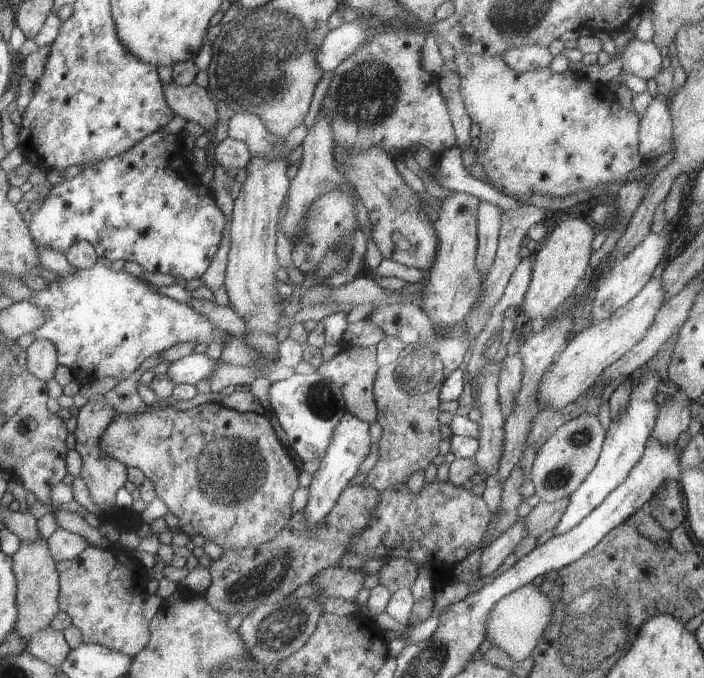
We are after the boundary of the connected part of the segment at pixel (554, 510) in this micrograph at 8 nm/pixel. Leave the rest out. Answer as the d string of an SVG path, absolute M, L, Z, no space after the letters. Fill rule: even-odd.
M568 497L551 503L542 500L538 501L538 504L532 507L528 515L522 517L527 524L529 534L540 536L546 530L556 527L560 519L565 515L568 503Z

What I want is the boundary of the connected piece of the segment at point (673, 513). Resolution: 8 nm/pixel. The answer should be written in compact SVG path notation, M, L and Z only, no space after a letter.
M665 480L645 509L664 530L672 532L679 527L684 520L684 500L678 488L678 481Z

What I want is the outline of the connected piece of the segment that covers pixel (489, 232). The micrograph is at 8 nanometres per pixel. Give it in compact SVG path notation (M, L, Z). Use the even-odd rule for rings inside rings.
M484 201L480 203L478 210L478 256L477 268L484 276L486 283L488 269L492 266L497 255L500 229L502 226L503 210L492 203Z

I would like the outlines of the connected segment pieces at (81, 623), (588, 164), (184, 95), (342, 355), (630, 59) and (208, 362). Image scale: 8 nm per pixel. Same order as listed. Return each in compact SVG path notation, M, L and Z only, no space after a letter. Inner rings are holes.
M88 545L77 559L60 561L59 608L70 615L84 643L102 645L135 657L151 640L142 614L149 573L127 550L100 550Z
M457 52L457 53L456 53L456 54L455 54L455 55L454 55L454 56L453 56L453 59L454 59L454 64L456 64L456 69L455 69L455 71L456 71L456 72L457 72L457 73L458 73L458 74L459 74L459 75L460 75L460 78L461 78L461 83L460 83L460 94L461 94L461 95L462 95L462 98L463 98L463 103L464 103L464 106L465 106L465 107L466 107L466 110L467 110L467 113L468 113L468 114L469 114L469 115L470 115L470 116L471 116L471 119L472 119L472 120L473 120L473 122L476 122L476 124L478 124L478 126L479 126L479 128L480 128L480 135L479 135L479 136L478 136L478 138L479 138L479 139L480 139L480 144L478 144L478 149L476 149L476 150L475 150L475 161L474 161L474 164L473 164L473 166L472 166L472 167L470 167L470 168L469 168L469 169L468 169L468 168L467 168L467 171L468 171L468 172L469 172L469 173L470 173L470 176L473 176L473 177L474 177L474 178L475 178L475 179L478 179L478 180L479 180L479 181L484 181L484 182L485 182L485 183L488 183L488 184L489 184L489 185L492 185L492 186L493 186L493 187L494 187L494 188L495 188L495 189L496 189L496 190L497 190L497 191L500 191L500 192L501 192L501 193L504 193L504 194L505 194L505 195L510 195L510 196L512 196L512 197L516 197L516 198L517 198L517 199L518 199L518 200L519 200L519 199L521 199L521 198L528 198L528 196L532 196L532 195L533 195L533 194L539 194L539 195L542 195L542 196L546 196L546 197L556 197L556 196L562 196L562 197L564 197L564 196L568 196L568 195L570 195L570 194L574 194L574 193L575 193L575 192L584 192L584 191L586 191L586 190L587 190L587 191L588 191L588 190L592 190L592 189L594 189L594 188L596 188L596 187L597 187L597 186L600 186L600 184L610 184L610 185L609 185L609 186L608 186L608 187L607 187L607 189L606 189L606 190L608 190L608 188L610 188L610 186L613 186L613 187L619 187L619 186L620 186L620 185L622 185L622 184L623 184L623 183L622 183L622 182L621 182L621 181L622 181L622 180L624 180L624 179L625 179L625 178L626 178L626 177L627 177L627 175L628 175L628 174L630 174L630 172L632 172L632 171L634 171L634 170L636 170L636 168L638 168L638 167L639 167L639 166L641 166L641 165L642 165L642 164L644 164L644 160L643 160L643 157L641 157L641 156L640 156L640 153L639 153L639 131L640 131L640 128L639 128L639 120L640 120L640 119L641 119L641 118L640 118L640 117L639 117L639 115L638 115L638 114L637 114L637 113L636 113L636 112L634 112L634 111L632 111L632 110L628 110L628 109L625 109L625 108L622 108L622 106L620 106L620 103L619 103L619 102L618 102L618 101L617 101L617 100L616 100L616 96L615 96L615 94L614 94L614 92L612 92L612 90L609 90L609 89L608 89L608 88L607 88L607 87L605 87L605 86L604 86L604 85L603 85L603 84L601 84L601 83L598 83L598 82L593 82L593 83L592 83L592 82L589 82L589 81L588 81L588 80L587 80L587 79L586 79L586 78L585 78L585 77L584 77L584 76L582 76L582 75L580 75L580 74L579 74L579 75L577 75L577 74L574 74L574 75L572 75L572 76L564 76L564 73L555 73L555 72L554 72L554 71L552 71L552 69L550 69L550 67L548 67L548 68L539 68L539 69L532 69L532 70L531 70L531 71L524 71L524 72L518 72L518 71L516 71L516 70L515 70L515 69L513 69L513 68L512 68L512 67L511 67L511 66L509 66L509 65L506 65L506 64L505 64L505 62L504 62L504 61L503 61L503 58L502 58L502 57L501 57L501 56L500 56L500 55L494 55L494 56L488 56L488 55L475 55L475 54L468 54L468 53L465 53L465 52Z
M171 82L165 86L167 103L172 112L185 121L200 124L210 134L216 128L218 110L216 101L208 96L208 91L206 87L195 84L181 87Z
M364 347L342 348L332 360L323 362L316 372L324 378L329 378L342 389L343 399L346 401L347 413L367 423L376 421L376 403L373 397L373 382L378 372L377 348Z
M633 38L628 46L617 52L622 60L622 72L648 81L662 70L663 52L652 42Z
M194 352L174 361L167 373L176 385L182 383L195 385L202 379L210 379L216 367L217 362L206 353Z

